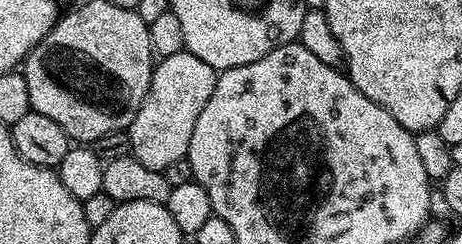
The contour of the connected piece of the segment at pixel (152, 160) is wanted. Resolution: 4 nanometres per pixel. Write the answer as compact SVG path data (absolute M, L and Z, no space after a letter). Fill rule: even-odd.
M185 49L174 56L159 59L152 68L150 88L126 131L132 145L131 157L146 164L146 168L161 172L170 168L174 160L187 158L194 124L198 124L198 116L202 108L206 108L206 100L210 100L214 92L217 77L218 72L213 66L206 64L206 60L198 60L198 56Z

